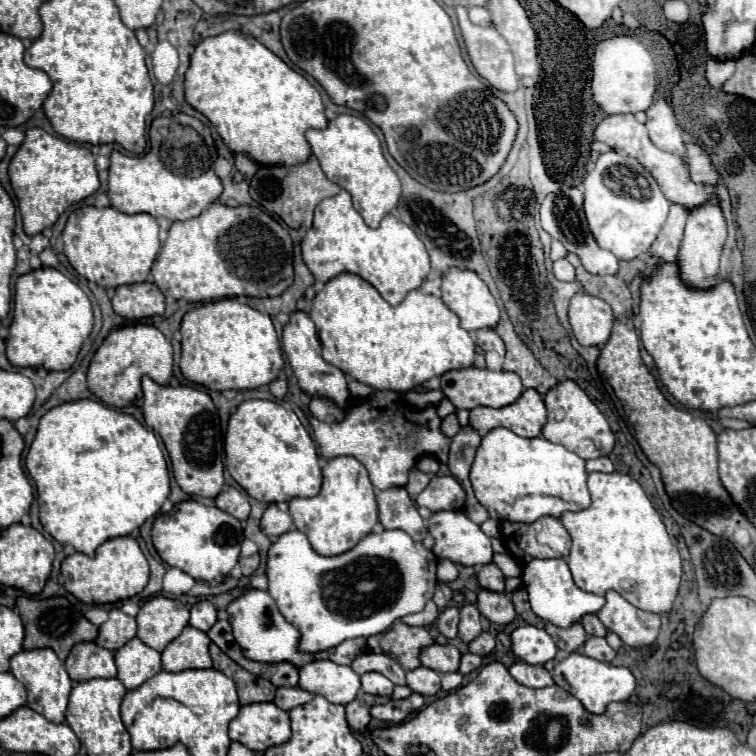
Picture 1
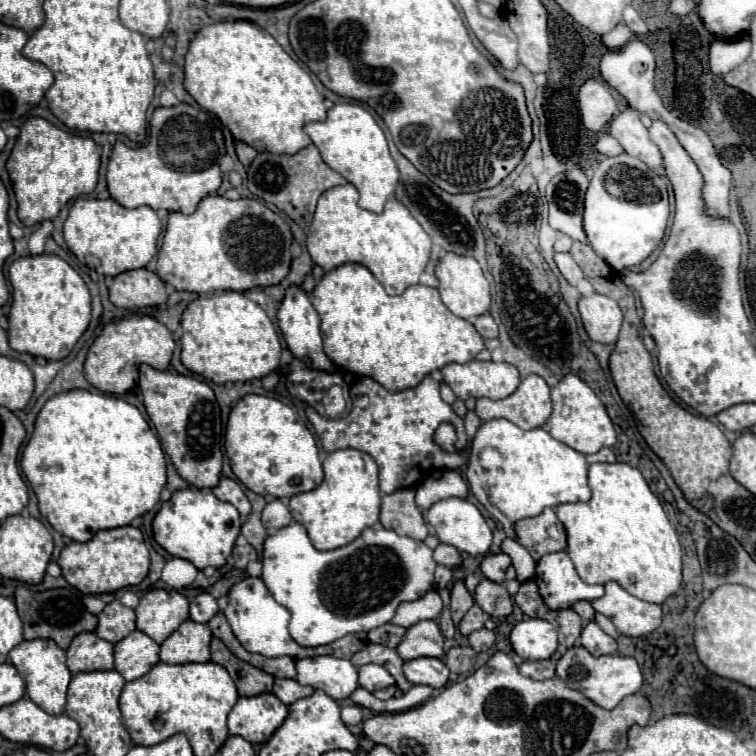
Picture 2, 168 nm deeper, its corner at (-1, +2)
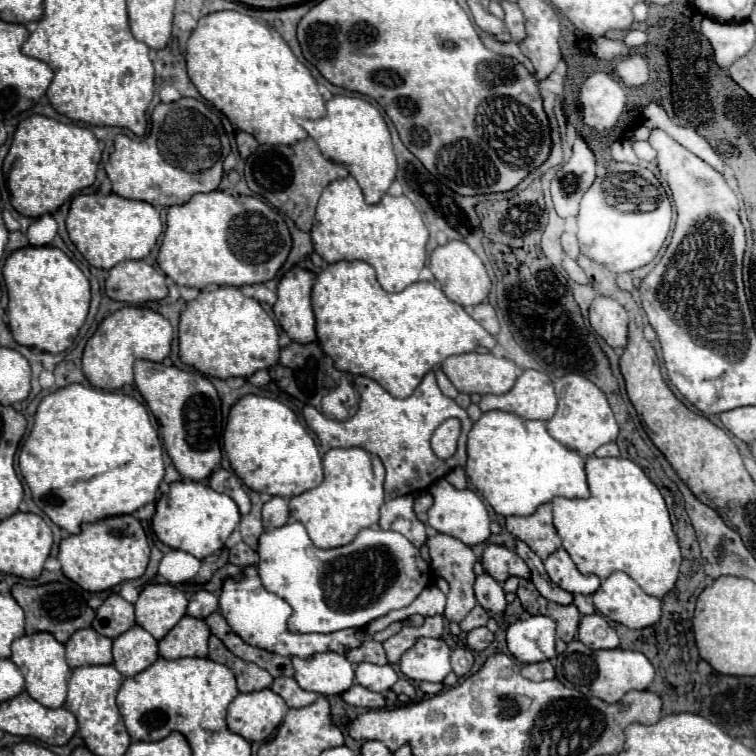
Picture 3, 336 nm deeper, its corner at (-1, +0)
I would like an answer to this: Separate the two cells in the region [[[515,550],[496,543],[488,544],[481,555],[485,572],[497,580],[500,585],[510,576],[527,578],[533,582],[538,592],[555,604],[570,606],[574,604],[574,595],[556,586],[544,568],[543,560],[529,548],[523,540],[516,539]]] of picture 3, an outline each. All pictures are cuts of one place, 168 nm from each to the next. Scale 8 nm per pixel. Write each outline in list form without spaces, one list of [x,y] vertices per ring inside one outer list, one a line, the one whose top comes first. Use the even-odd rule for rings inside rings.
[[[516,539],[515,543],[515,552],[528,565],[531,573],[529,580],[533,582],[538,592],[540,592],[546,600],[555,602],[555,604],[560,604],[561,606],[574,604],[574,595],[571,594],[571,592],[562,590],[562,588],[556,586],[556,584],[550,580],[544,568],[543,560],[541,560],[523,540]]]
[[[496,543],[488,544],[481,555],[482,566],[485,572],[497,580],[500,585],[510,576],[517,576],[518,579],[530,579],[531,573],[528,565],[515,550],[510,550]]]

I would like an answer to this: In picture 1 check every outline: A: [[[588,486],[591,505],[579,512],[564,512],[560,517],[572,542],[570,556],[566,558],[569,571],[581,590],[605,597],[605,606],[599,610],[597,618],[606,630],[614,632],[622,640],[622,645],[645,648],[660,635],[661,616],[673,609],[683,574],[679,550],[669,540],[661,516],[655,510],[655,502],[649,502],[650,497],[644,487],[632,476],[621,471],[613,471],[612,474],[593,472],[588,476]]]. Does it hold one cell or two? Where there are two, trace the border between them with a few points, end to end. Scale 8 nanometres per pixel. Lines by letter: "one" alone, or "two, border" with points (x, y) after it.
A: two, border (604, 596), (612, 589), (632, 605), (660, 616)

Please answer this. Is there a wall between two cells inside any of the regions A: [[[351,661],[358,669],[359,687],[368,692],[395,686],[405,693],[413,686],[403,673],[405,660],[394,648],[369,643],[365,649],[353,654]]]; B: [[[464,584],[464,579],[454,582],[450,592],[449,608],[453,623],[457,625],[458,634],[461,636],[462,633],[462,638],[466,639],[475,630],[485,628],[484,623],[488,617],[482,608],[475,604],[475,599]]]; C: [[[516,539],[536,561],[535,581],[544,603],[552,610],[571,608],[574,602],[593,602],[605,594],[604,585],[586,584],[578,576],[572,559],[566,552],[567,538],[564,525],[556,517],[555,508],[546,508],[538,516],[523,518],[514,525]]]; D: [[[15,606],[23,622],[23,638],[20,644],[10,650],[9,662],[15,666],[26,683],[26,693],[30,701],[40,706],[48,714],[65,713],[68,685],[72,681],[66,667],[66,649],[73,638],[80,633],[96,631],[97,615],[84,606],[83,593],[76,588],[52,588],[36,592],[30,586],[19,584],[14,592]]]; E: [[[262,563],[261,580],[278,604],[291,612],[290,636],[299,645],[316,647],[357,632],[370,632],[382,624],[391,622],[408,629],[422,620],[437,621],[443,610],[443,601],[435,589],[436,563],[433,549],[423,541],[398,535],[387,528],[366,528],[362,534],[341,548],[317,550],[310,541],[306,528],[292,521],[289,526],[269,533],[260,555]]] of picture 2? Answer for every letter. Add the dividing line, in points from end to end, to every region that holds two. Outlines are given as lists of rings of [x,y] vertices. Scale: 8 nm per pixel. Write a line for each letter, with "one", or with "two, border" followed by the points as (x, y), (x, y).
A: two, border (357, 668), (365, 663), (377, 663), (391, 675), (395, 685)
B: two, border (474, 602), (461, 617), (458, 624)
C: two, border (565, 551), (545, 553), (537, 563)
D: two, border (25, 640), (35, 637), (48, 638), (53, 640), (64, 651)
E: two, border (434, 589), (430, 588), (416, 600), (403, 601), (396, 608), (390, 621)

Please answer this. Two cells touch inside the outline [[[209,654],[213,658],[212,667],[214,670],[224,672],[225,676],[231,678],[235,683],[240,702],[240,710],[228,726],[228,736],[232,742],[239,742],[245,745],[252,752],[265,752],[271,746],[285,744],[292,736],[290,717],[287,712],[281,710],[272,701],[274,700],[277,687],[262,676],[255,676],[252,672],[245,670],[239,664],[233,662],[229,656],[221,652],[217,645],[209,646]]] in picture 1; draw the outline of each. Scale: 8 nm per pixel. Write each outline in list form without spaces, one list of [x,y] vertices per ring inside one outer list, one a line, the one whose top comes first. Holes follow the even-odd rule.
[[[217,645],[209,646],[209,654],[213,658],[214,670],[224,672],[235,683],[240,706],[248,706],[259,702],[274,700],[277,687],[262,676],[255,676],[239,664],[233,662],[229,656],[221,652]]]
[[[273,701],[240,706],[237,716],[228,726],[228,736],[232,742],[239,742],[254,753],[264,753],[271,746],[288,742],[290,736],[292,736],[290,717],[287,712],[277,707]]]

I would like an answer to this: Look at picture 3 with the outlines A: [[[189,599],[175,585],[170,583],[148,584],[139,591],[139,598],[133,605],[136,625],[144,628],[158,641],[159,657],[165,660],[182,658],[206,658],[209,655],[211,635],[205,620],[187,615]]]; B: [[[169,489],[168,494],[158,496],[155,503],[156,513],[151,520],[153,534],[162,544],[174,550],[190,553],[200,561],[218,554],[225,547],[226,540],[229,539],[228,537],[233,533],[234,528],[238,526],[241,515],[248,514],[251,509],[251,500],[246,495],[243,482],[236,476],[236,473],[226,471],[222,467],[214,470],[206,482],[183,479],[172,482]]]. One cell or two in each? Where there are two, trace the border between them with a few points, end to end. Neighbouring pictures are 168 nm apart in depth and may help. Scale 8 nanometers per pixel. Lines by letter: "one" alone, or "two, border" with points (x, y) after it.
A: two, border (186, 615), (172, 628), (159, 641)
B: two, border (205, 482), (216, 491), (225, 493), (235, 503), (237, 510), (241, 514)

